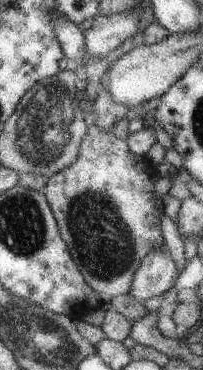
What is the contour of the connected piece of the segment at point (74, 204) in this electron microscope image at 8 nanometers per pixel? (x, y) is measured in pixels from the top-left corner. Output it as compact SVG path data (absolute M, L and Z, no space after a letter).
M94 124L87 128L87 134L81 140L77 160L48 178L44 195L56 218L61 238L85 282L103 297L128 294L143 257L165 246L160 225L164 210L156 198L151 176L153 172L147 172L147 164L129 150L127 141L117 138L112 130L101 130Z

